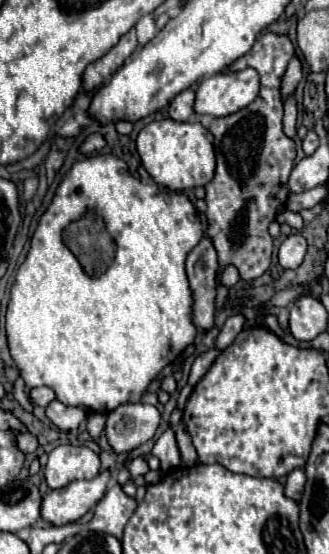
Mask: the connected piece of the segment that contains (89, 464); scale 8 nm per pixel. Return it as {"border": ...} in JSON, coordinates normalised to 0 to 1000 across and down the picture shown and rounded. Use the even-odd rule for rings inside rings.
{"border":[[[179,803],[149,818],[137,868],[155,883],[185,883],[228,865],[283,865],[301,854],[301,825],[264,807]]]}

